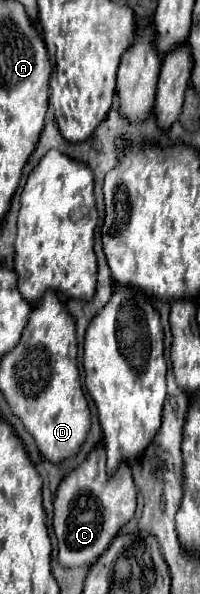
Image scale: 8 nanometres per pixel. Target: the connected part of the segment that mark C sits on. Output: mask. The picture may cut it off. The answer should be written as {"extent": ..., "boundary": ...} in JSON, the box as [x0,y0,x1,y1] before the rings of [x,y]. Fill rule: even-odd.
{"extent":[54,447,136,567],"boundary":[[[94,447],[88,457],[74,469],[70,471],[58,485],[56,497],[54,497],[54,533],[58,541],[58,561],[64,567],[80,567],[80,565],[92,565],[104,549],[108,549],[110,541],[116,537],[122,525],[126,525],[136,511],[136,489],[132,481],[130,467],[126,463],[120,463],[118,467],[118,477],[108,475],[106,471],[106,451],[104,447]]]}

